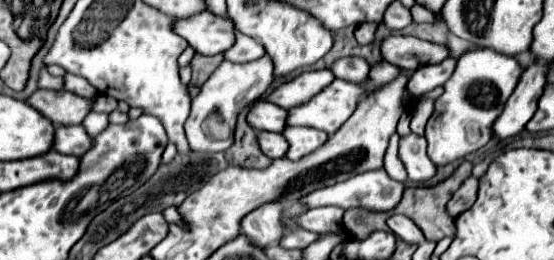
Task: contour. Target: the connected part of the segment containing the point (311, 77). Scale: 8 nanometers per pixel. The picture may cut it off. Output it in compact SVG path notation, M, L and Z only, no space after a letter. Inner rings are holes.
M329 69L323 71L307 71L295 77L289 83L283 83L279 89L275 89L269 95L269 101L283 107L283 109L293 109L297 105L303 105L305 101L313 99L321 89L331 85L335 81L333 73Z

